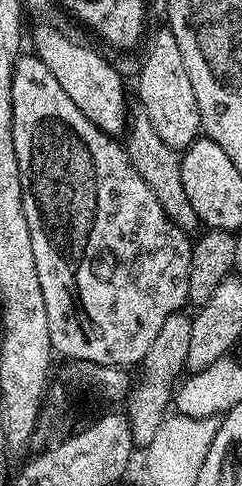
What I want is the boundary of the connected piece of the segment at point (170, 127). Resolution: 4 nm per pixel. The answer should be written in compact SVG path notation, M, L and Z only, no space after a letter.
M170 30L156 32L152 36L152 45L148 48L148 57L140 68L140 81L136 88L140 91L142 111L154 122L154 130L166 146L183 150L201 135L198 98L194 98L194 86L190 86L190 74L186 74L186 62L182 62L182 50Z

